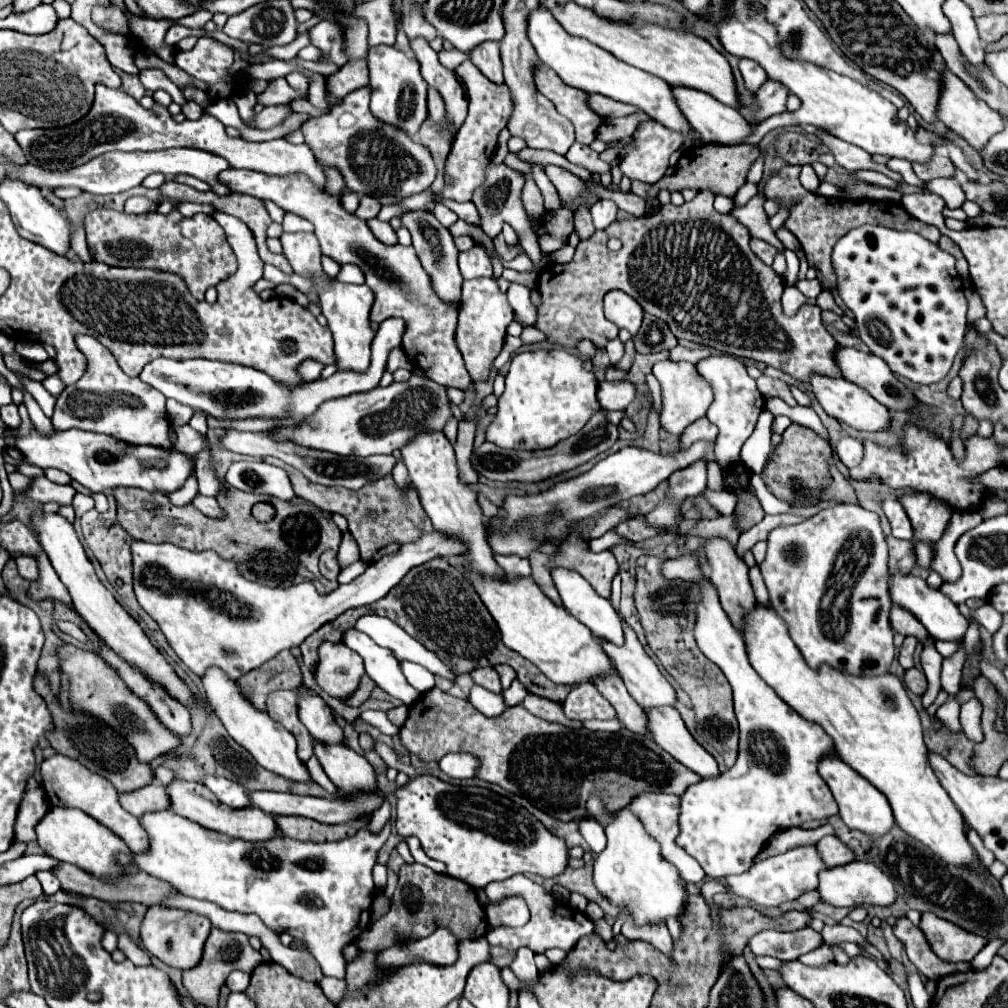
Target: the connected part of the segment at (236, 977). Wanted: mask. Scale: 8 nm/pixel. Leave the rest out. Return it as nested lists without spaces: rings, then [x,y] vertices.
[[[236,970],[236,972],[232,972],[228,976],[226,986],[230,988],[230,992],[244,992],[246,986],[248,986],[248,982],[250,982],[250,974],[244,974],[244,972]]]

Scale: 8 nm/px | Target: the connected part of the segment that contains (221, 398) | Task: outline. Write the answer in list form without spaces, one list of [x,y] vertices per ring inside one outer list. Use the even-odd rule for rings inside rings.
[[[388,318],[380,322],[374,342],[372,342],[372,364],[366,374],[354,372],[336,372],[326,380],[312,380],[298,384],[296,388],[284,388],[276,384],[266,372],[256,368],[244,368],[244,364],[228,364],[222,360],[170,360],[170,358],[156,358],[144,366],[140,372],[140,380],[154,386],[166,398],[174,398],[180,404],[186,404],[194,410],[206,412],[218,420],[244,420],[244,418],[272,418],[272,416],[310,416],[316,408],[330,398],[348,396],[354,392],[366,392],[378,386],[382,372],[386,368],[388,352],[394,346],[400,346],[404,334],[404,322],[400,318]]]

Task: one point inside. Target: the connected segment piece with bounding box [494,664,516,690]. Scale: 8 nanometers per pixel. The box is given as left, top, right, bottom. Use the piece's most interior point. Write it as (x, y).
(507, 674)

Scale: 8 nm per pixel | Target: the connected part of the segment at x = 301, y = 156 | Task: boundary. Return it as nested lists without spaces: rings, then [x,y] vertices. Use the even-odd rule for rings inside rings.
[[[96,84],[96,98],[88,114],[76,124],[54,130],[20,130],[16,132],[16,142],[24,150],[30,164],[38,164],[44,170],[64,170],[72,166],[86,164],[88,160],[110,152],[110,150],[168,150],[168,148],[198,148],[212,152],[228,160],[232,168],[256,170],[272,176],[290,176],[306,174],[316,188],[326,188],[324,170],[318,166],[316,156],[306,144],[290,144],[288,140],[270,140],[270,142],[248,142],[242,138],[230,138],[224,130],[224,124],[210,114],[202,114],[200,120],[174,122],[168,110],[156,104],[152,110],[144,110],[132,96],[122,90],[112,90],[104,84]],[[38,156],[40,158],[38,158]],[[44,156],[44,158],[42,158]],[[58,156],[58,158],[56,158]]]

